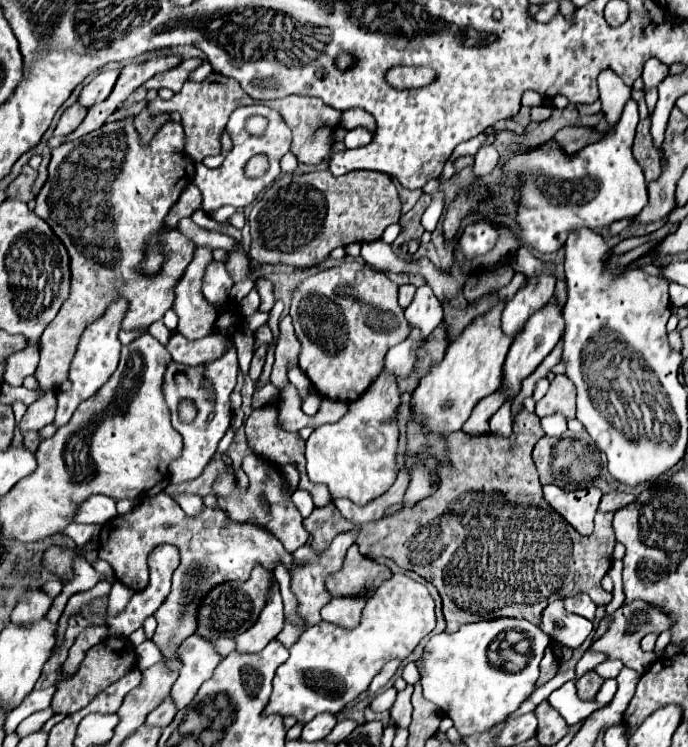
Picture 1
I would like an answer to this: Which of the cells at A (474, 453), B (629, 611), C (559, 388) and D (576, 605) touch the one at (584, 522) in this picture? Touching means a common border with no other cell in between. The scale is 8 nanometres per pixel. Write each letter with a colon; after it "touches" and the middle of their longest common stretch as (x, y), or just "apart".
A: touches (564, 518)
B: apart
C: apart
D: apart

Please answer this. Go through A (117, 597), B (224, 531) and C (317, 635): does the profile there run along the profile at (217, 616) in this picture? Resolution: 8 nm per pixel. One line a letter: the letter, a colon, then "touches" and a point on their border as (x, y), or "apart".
A: apart
B: touches (223, 581)
C: apart

